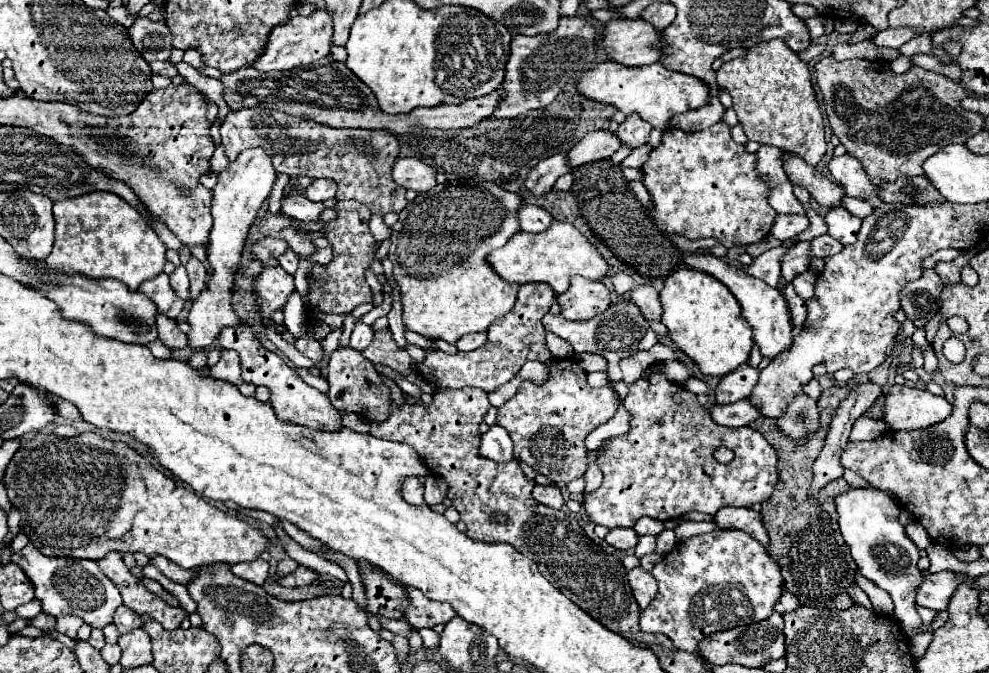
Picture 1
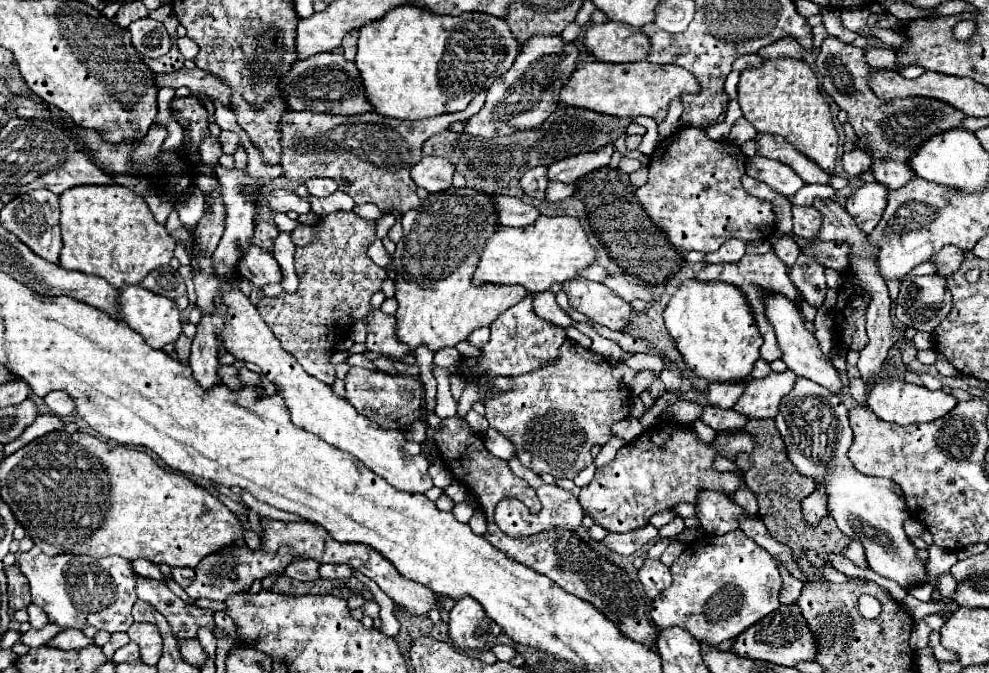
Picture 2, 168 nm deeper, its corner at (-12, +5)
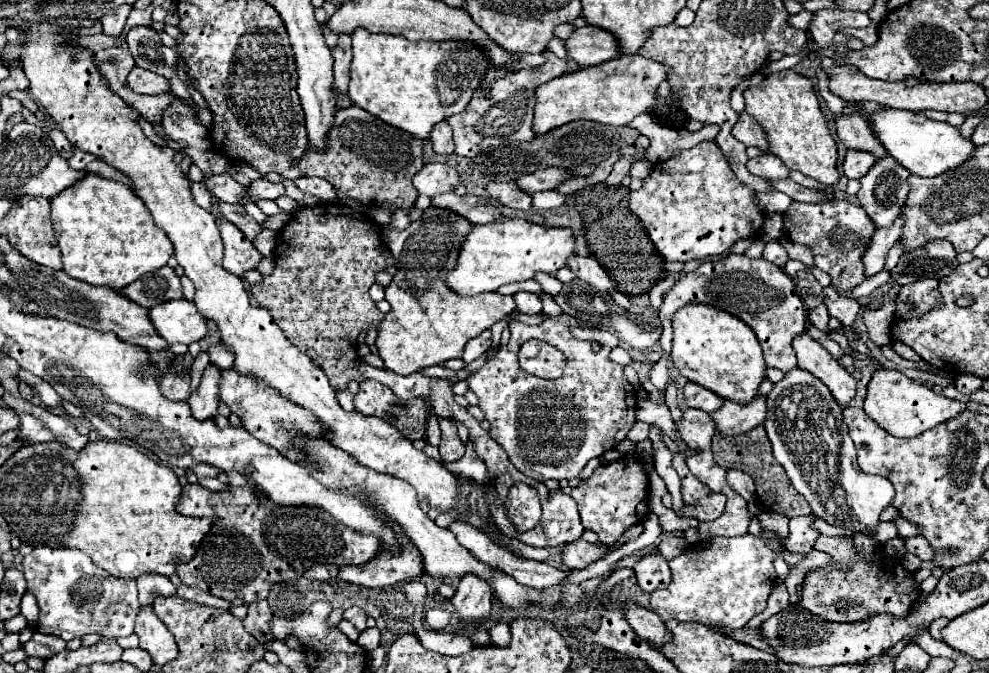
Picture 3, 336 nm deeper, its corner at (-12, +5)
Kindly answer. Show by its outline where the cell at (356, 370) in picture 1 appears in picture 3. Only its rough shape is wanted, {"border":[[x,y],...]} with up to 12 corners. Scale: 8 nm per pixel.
{"border":[[365,379],[355,409],[397,427],[407,439],[425,437],[427,403],[403,401]]}

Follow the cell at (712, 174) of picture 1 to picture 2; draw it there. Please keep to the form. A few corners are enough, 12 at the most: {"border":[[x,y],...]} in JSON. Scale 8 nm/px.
{"border":[[681,127],[637,199],[681,251],[767,239],[747,157]]}

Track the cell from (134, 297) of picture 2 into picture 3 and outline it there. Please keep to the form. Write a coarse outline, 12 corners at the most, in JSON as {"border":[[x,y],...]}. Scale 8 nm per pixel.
{"border":[[167,301],[149,317],[167,343],[191,345],[207,321],[191,301]]}

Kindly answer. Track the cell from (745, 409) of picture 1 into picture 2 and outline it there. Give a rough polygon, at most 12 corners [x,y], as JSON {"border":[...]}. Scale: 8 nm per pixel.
{"border":[[703,409],[701,419],[715,431],[737,431],[747,423],[735,409]]}

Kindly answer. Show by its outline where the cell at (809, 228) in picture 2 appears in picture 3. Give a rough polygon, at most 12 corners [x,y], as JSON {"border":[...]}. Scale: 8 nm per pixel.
{"border":[[851,201],[799,203],[785,235],[813,249],[837,293],[865,281],[877,227]]}

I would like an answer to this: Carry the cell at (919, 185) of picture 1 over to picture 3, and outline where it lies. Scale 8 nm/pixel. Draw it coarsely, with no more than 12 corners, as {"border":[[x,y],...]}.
{"border":[[859,113],[835,115],[835,131],[847,149],[877,159],[887,151]]}

